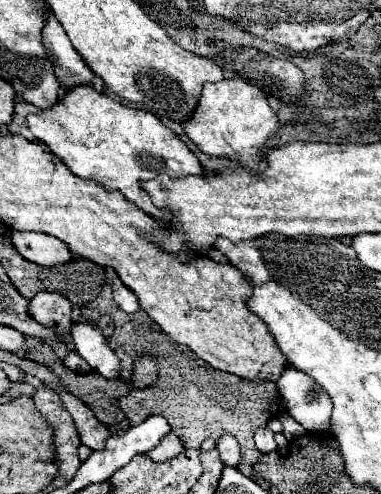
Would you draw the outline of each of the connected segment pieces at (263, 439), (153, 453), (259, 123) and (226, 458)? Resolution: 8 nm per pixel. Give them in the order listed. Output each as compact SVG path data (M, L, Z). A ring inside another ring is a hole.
M267 427L257 429L255 431L255 445L261 453L269 453L269 451L277 451L277 443L273 439L273 431L269 431Z
M169 433L167 437L161 439L161 443L155 449L151 449L147 453L147 457L151 461L167 461L167 459L177 457L181 451L183 451L183 443L177 439L175 433Z
M231 77L203 85L197 107L181 125L199 151L213 157L229 157L237 163L245 163L253 169L263 171L265 161L259 161L259 157L265 153L265 141L275 135L279 121L275 111L269 107L263 91L241 77Z
M223 435L219 441L217 441L217 451L221 455L221 461L229 467L237 467L239 465L239 459L241 459L241 451L239 451L239 443L235 437L231 435Z

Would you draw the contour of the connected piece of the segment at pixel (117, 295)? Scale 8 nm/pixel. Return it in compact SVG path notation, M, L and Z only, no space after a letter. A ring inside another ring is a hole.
M117 275L113 277L113 299L115 299L115 303L117 303L123 311L127 311L127 313L133 313L133 311L139 309L137 297L135 297L125 285L121 285L121 279L119 279Z

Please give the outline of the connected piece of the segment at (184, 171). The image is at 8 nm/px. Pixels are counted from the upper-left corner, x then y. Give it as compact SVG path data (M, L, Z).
M93 85L65 89L53 109L41 109L39 113L27 115L27 127L71 173L81 179L97 181L105 189L121 191L127 201L159 221L169 219L171 213L157 209L149 195L141 191L139 181L153 179L155 173L167 173L169 177L203 175L199 159L153 113L123 105L105 93L97 93Z

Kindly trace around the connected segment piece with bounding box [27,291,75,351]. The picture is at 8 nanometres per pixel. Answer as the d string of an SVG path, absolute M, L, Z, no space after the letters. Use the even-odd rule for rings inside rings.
M41 291L33 299L29 299L27 313L41 325L53 329L53 333L67 345L71 351L75 351L75 346L71 342L71 303L59 295L59 293L49 293Z

